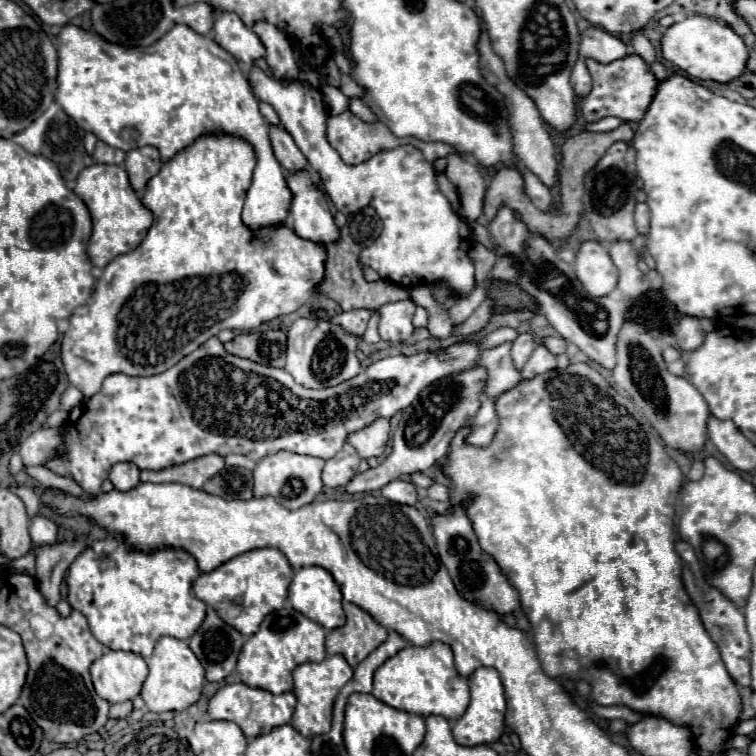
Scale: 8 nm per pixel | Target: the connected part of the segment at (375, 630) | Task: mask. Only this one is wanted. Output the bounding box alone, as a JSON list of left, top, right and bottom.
[326,602,388,668]

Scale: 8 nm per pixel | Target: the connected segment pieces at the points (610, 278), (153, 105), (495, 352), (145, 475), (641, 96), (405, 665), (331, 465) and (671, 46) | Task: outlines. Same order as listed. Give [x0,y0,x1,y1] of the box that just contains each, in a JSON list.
[[574,242,618,296],[56,24,292,228],[480,342,520,400],[140,454,224,488],[578,54,658,122],[372,642,470,720],[324,444,360,488],[662,16,748,82]]

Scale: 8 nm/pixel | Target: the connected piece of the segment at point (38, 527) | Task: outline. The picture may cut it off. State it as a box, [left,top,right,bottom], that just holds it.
[30,516,56,544]

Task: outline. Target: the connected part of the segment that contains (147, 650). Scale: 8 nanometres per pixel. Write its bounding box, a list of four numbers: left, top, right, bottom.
[66,536,206,658]

